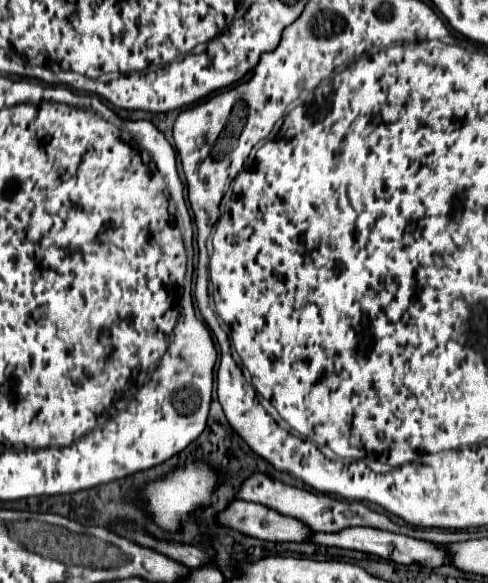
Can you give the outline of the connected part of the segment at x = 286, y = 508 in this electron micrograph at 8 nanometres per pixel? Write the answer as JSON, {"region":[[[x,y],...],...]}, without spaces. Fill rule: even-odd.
{"region":[[[253,473],[249,475],[237,491],[237,499],[243,501],[253,501],[253,503],[261,503],[267,505],[279,513],[285,513],[287,517],[295,517],[297,521],[303,521],[305,525],[311,525],[313,531],[341,531],[345,527],[357,527],[357,525],[365,525],[365,527],[375,527],[375,529],[385,529],[391,533],[401,533],[401,535],[409,535],[415,539],[425,539],[425,541],[433,541],[433,543],[457,543],[457,541],[449,541],[449,537],[417,537],[419,527],[383,527],[383,515],[375,513],[371,509],[367,509],[363,503],[355,503],[355,501],[337,501],[333,497],[327,495],[319,495],[319,493],[309,493],[305,489],[299,487],[291,487],[285,485],[281,481],[273,481],[267,475],[261,473]]]}

